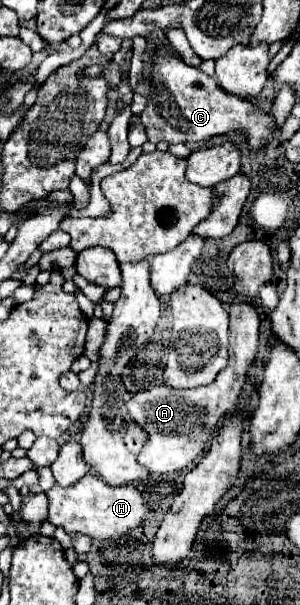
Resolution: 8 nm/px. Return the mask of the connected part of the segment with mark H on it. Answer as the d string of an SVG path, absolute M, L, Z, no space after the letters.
M86 474L82 480L78 480L74 486L68 486L68 488L62 488L56 484L46 494L48 494L48 506L50 506L48 522L52 522L54 526L62 526L70 536L84 534L100 542L116 540L132 534L144 522L144 516L150 510L148 500L142 496L142 492L136 486L132 484L110 486L94 474Z

